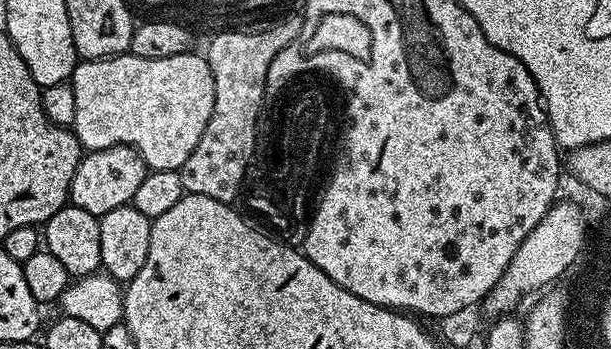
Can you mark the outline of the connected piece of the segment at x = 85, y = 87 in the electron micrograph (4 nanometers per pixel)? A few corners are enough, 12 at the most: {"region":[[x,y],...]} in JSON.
{"region":[[204,55],[81,60],[71,131],[180,170],[215,82]]}

